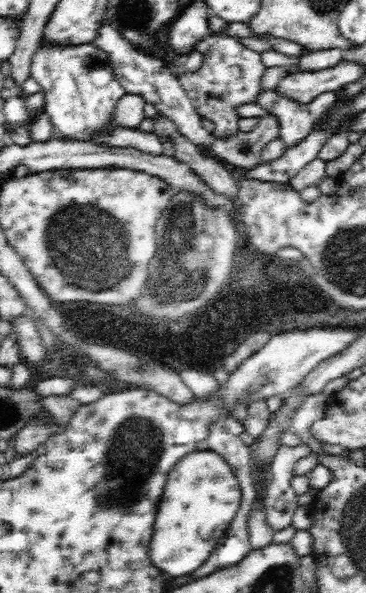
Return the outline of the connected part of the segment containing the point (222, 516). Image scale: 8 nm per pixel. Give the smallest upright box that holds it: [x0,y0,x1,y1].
[148,450,241,577]

